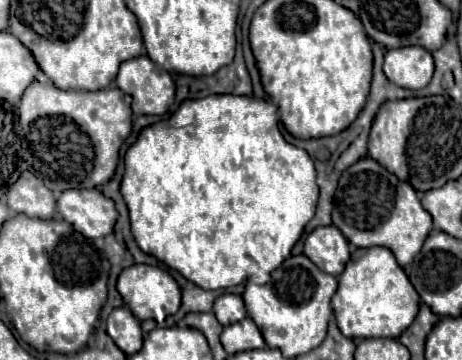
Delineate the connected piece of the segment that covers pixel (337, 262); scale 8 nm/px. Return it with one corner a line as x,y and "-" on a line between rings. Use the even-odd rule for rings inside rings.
320,226
308,234
304,254
324,272
340,276
346,262
350,260
350,246
342,232
338,232
338,228

